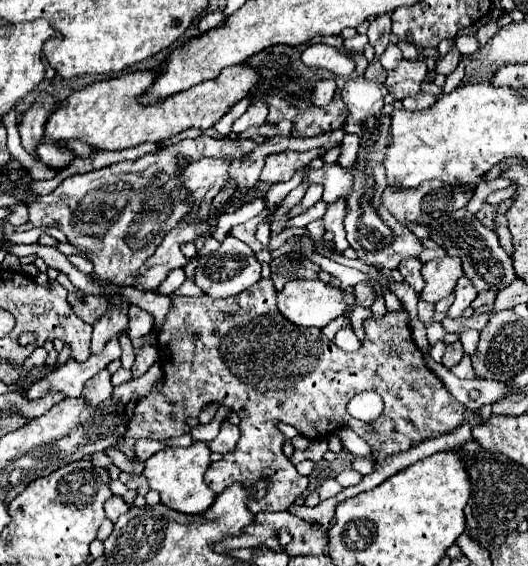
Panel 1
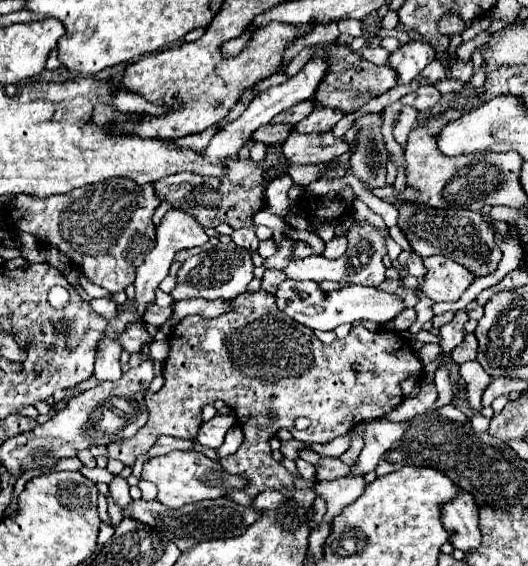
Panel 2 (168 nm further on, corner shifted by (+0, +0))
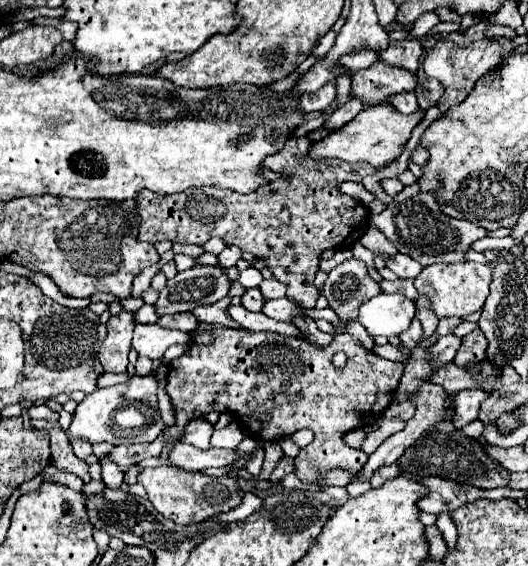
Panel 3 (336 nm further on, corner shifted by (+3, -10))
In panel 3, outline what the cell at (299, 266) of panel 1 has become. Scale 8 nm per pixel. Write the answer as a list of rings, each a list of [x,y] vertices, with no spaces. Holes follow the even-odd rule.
[[[258,287],[246,289],[246,293],[242,295],[242,307],[246,307],[248,311],[260,311],[262,305],[264,305],[264,297],[260,295]]]

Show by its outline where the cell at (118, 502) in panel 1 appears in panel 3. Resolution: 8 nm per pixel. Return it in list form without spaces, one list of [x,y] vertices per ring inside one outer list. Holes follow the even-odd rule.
[[[108,455],[100,457],[100,465],[102,465],[102,479],[108,487],[120,487],[122,485],[122,479],[124,479],[124,473],[120,471],[120,467],[116,463],[112,463],[108,459]]]

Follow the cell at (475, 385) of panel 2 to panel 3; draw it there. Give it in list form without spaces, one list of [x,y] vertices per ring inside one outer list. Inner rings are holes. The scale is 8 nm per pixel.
[[[474,421],[474,423],[470,423],[470,425],[466,425],[466,427],[462,429],[462,433],[464,433],[468,439],[472,439],[472,441],[478,441],[478,439],[482,437],[482,431],[484,431],[484,425],[482,425],[480,421]]]

